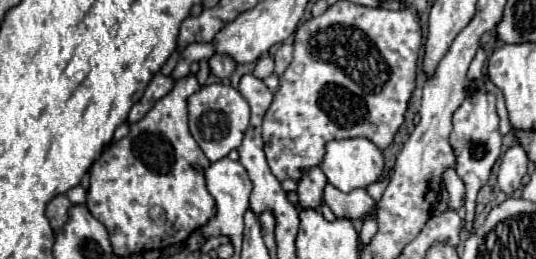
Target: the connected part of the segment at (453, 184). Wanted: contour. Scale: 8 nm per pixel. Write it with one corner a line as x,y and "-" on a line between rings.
446,170
444,186
448,190
448,208
452,208
452,210
464,208
466,188
464,188
464,182
458,178
458,174
454,170

